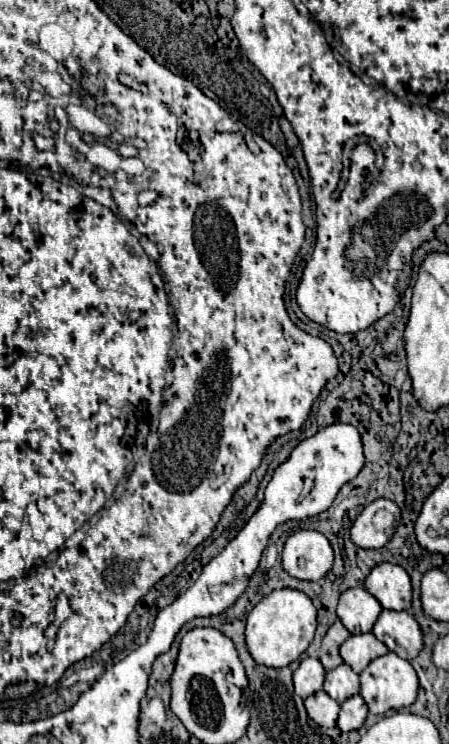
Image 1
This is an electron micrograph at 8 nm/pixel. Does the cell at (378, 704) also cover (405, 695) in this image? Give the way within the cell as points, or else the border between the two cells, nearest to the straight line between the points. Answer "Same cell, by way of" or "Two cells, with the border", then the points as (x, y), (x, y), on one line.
Same cell, by way of (391, 700)

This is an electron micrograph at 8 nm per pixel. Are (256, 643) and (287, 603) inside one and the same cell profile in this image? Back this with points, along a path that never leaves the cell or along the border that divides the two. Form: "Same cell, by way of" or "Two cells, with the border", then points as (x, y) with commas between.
Same cell, by way of (272, 627)

